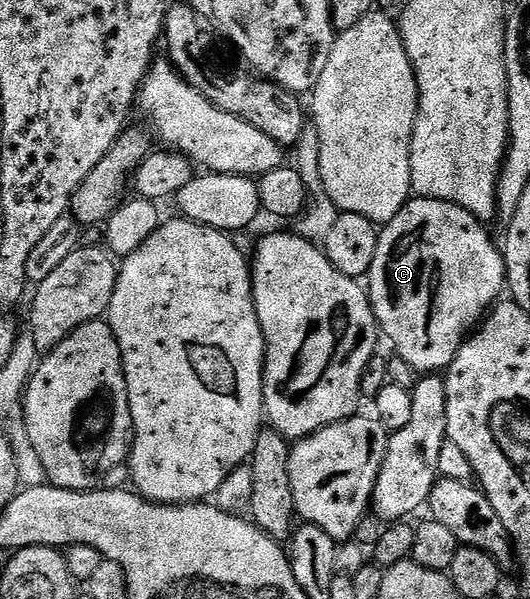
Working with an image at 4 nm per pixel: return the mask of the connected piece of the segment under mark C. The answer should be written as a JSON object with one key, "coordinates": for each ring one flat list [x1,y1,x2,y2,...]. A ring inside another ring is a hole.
{"coordinates":[[411,198,400,212,379,231,376,258,372,258,372,266,370,267,370,275,368,277,370,305,374,311,374,317,378,320,381,335,385,339,386,336,390,339,390,344,398,351,399,358,408,367,415,368,415,373,438,374,449,368,452,361,456,358,460,346,466,341,466,337,475,331,479,321,489,313,499,297,503,295,506,288,506,261,503,253,500,251,499,245,497,248,494,245,493,238,482,228,485,228,483,221,478,220,468,210,462,209,456,204,449,204,448,201]]}

